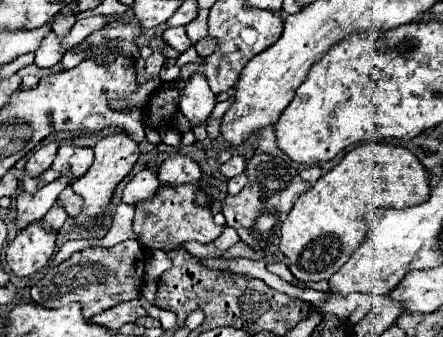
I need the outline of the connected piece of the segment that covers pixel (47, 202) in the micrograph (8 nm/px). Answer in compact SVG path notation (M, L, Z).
M62 172L60 178L56 178L54 182L46 184L44 188L40 188L34 194L22 192L16 198L16 208L18 208L18 216L16 216L16 224L18 230L22 230L26 224L32 224L40 218L44 218L44 214L52 208L52 204L56 202L56 198L60 196L60 192L72 182L72 174L70 172Z

